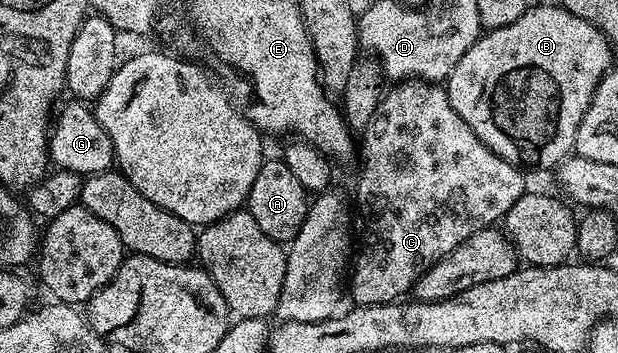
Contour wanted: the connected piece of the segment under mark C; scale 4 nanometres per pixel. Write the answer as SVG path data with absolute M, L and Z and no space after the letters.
M405 79L391 87L393 89L389 93L387 90L381 96L380 104L374 111L369 125L362 132L362 138L364 138L364 170L361 171L360 182L356 185L357 191L360 192L360 246L358 244L355 246L354 256L356 255L356 258L353 261L351 258L350 261L350 275L352 271L351 304L353 306L382 305L395 302L401 296L399 293L403 289L404 292L409 290L423 270L430 265L435 265L447 253L457 249L466 239L470 239L470 235L499 222L526 191L524 177L520 174L523 172L510 162L503 161L496 152L481 143L478 135L474 135L472 128L458 115L458 111L454 111L454 107L448 98L448 90L443 84L433 83L428 79Z

